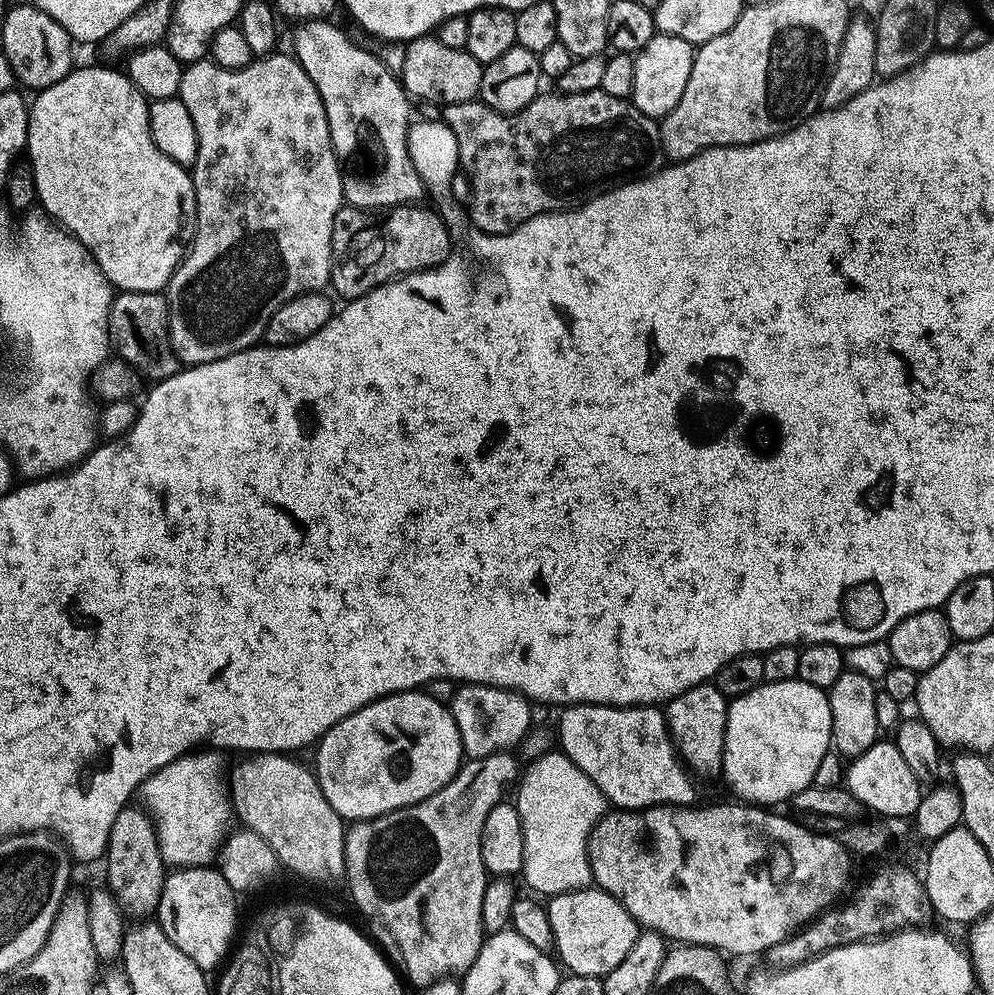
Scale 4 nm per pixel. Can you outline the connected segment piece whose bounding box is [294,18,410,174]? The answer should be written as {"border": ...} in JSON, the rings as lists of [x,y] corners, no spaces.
{"border":[[[331,19],[310,20],[299,25],[296,32],[296,61],[310,74],[310,82],[318,90],[322,98],[322,106],[326,110],[326,118],[330,126],[332,149],[336,152],[337,160],[347,161],[348,148],[356,148],[356,152],[366,159],[372,160],[376,168],[385,168],[388,174],[396,174],[400,164],[396,156],[403,157],[407,153],[407,138],[410,125],[408,118],[408,103],[410,97],[404,90],[403,83],[398,79],[397,73],[388,69],[387,63],[380,60],[372,52],[359,48],[342,29],[331,24]]]}

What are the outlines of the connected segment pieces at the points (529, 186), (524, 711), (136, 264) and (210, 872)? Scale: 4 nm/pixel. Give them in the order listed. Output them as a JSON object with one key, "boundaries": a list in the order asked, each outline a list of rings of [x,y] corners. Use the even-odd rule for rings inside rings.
{"boundaries":[[[[599,90],[587,92],[586,94],[570,94],[566,96],[559,94],[551,94],[552,96],[544,95],[536,95],[525,108],[517,112],[499,112],[479,99],[443,105],[442,112],[444,112],[444,115],[442,115],[442,120],[445,124],[448,124],[458,140],[460,164],[470,177],[472,220],[476,223],[475,227],[479,231],[489,232],[492,236],[504,236],[508,232],[514,231],[517,224],[526,222],[530,218],[541,216],[547,212],[567,212],[573,208],[579,208],[586,201],[593,200],[595,196],[601,196],[610,190],[620,188],[623,184],[629,184],[635,180],[644,180],[665,167],[666,157],[664,155],[664,147],[660,141],[659,123],[653,117],[642,114],[642,110],[638,110],[631,99],[614,98],[610,94]]],[[[461,683],[452,693],[450,711],[462,738],[464,755],[474,760],[515,749],[515,744],[533,727],[529,701],[511,688]]],[[[77,67],[75,70],[68,73],[66,78],[62,78],[54,86],[43,89],[39,93],[40,96],[35,101],[34,99],[30,104],[30,111],[28,113],[28,146],[26,149],[26,156],[32,159],[32,165],[30,165],[30,171],[34,182],[36,183],[36,194],[38,197],[38,204],[41,208],[55,223],[59,224],[61,228],[66,232],[71,232],[81,244],[87,248],[93,258],[96,259],[96,264],[106,274],[106,278],[112,285],[117,289],[126,292],[160,292],[161,290],[167,289],[168,283],[172,281],[172,275],[175,274],[176,268],[179,266],[180,261],[184,258],[184,253],[188,251],[192,243],[192,235],[196,232],[196,195],[194,194],[194,186],[192,185],[192,177],[189,169],[185,165],[174,162],[170,158],[166,158],[166,154],[162,154],[162,150],[158,150],[158,146],[154,146],[154,138],[150,134],[150,122],[148,121],[148,106],[149,101],[146,99],[143,92],[137,90],[135,84],[128,79],[127,75],[123,71],[115,72],[112,68],[80,68]]],[[[180,866],[165,875],[160,904],[156,907],[154,916],[166,938],[170,938],[170,942],[174,942],[174,946],[178,946],[178,950],[182,950],[186,958],[193,960],[202,969],[211,970],[216,967],[219,969],[229,955],[228,943],[236,932],[236,900],[237,893],[232,891],[226,878],[215,867]]]]}

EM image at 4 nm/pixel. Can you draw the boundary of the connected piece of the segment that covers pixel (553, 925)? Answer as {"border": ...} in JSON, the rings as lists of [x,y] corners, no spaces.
{"border":[[[595,886],[551,897],[546,911],[555,955],[573,976],[607,976],[626,954],[630,954],[630,946],[634,946],[638,935],[636,919],[624,909],[619,899]]]}

